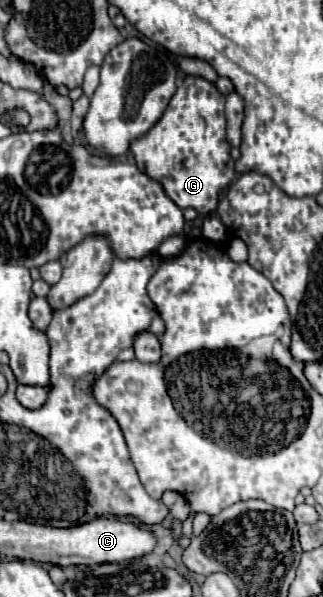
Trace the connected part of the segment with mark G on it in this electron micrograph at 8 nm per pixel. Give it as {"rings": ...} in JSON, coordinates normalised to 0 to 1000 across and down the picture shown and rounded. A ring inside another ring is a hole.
{"rings":[[[576,129],[502,199],[446,229],[409,236],[402,256],[446,276],[464,296],[502,307],[514,327],[557,350],[594,347],[625,360],[663,357],[681,327],[731,293],[712,240],[700,236],[693,159],[625,129]]]}

